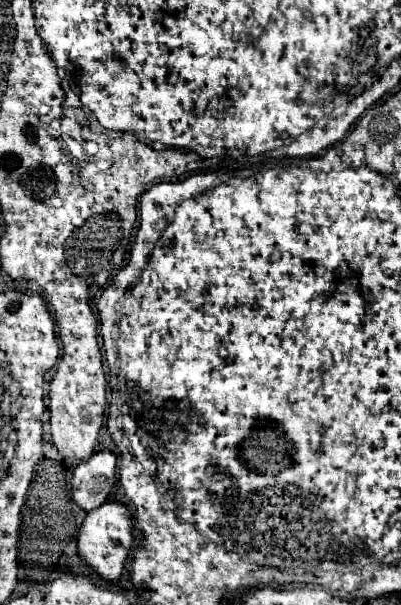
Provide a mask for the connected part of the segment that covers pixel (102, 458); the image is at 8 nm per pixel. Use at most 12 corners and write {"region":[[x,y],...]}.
{"region":[[99,450],[73,472],[73,500],[101,506],[115,482],[117,456]]}

